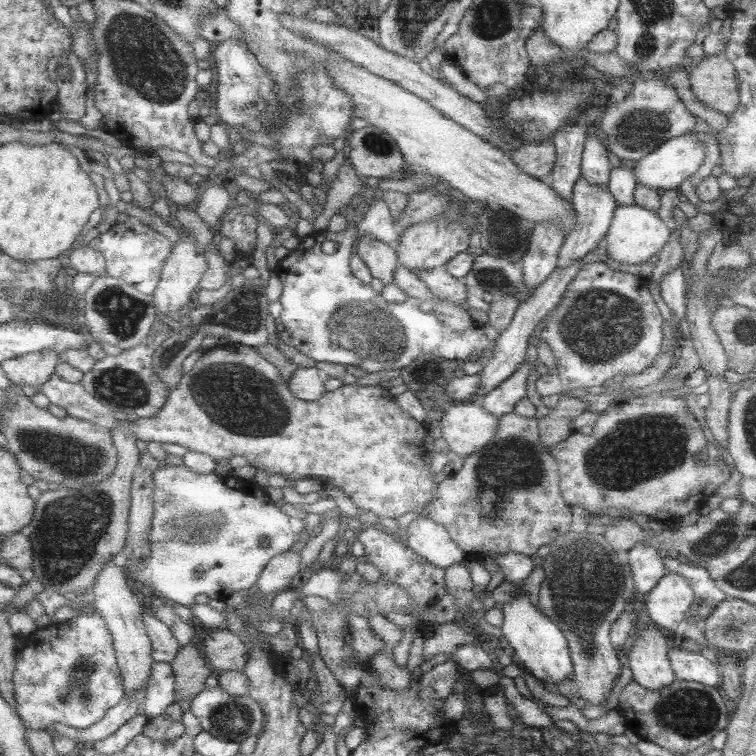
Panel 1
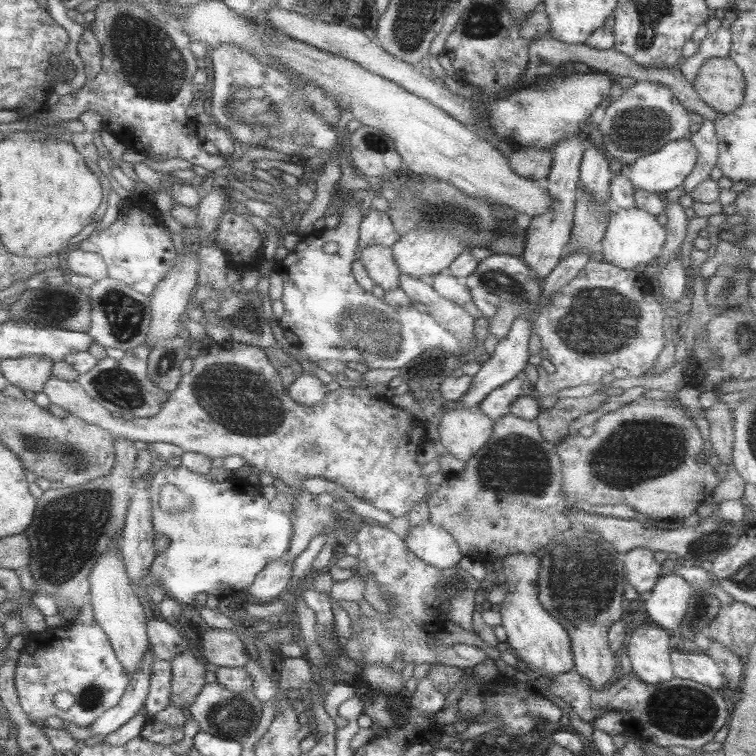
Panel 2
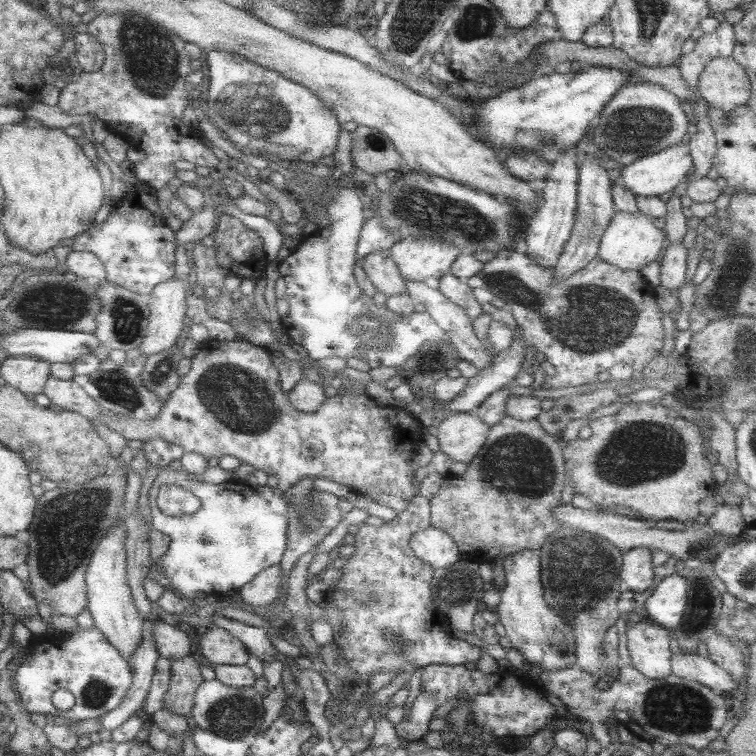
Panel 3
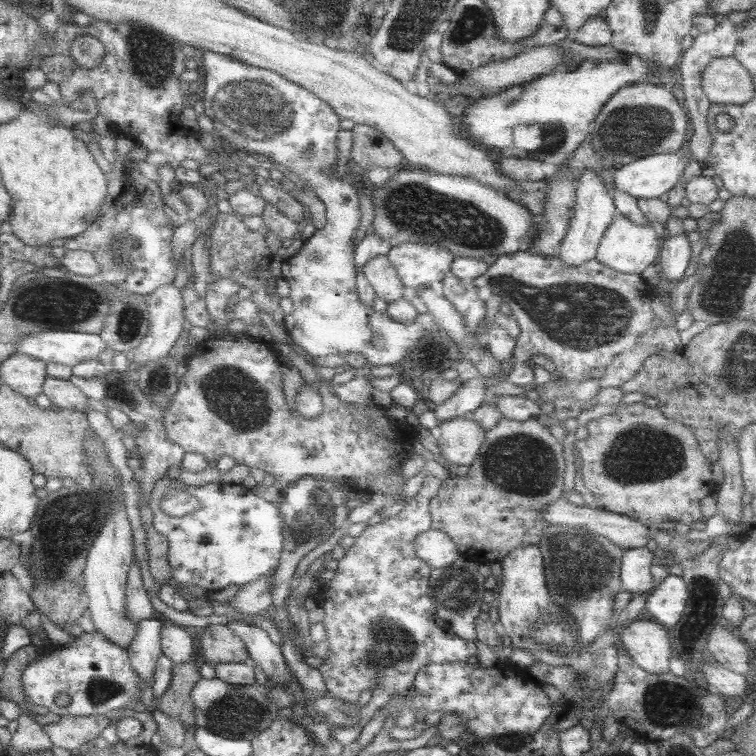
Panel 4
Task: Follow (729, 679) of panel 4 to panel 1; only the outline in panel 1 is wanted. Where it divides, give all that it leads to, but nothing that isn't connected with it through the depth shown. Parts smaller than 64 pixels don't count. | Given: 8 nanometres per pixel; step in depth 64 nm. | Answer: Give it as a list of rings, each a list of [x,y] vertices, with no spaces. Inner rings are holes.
[[[669,646],[667,652],[669,658],[669,666],[675,674],[675,680],[679,682],[697,682],[703,686],[713,686],[717,684],[719,676],[717,676],[717,666],[713,666],[709,660],[705,660],[699,652],[687,652],[687,650],[679,650],[679,646]]]

